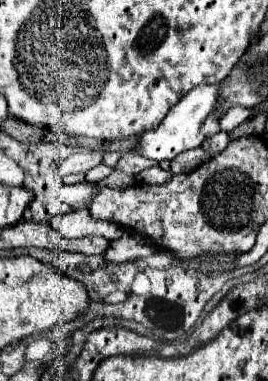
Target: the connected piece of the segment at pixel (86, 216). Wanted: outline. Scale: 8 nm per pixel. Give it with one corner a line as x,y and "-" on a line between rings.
72,210
60,216
54,216
50,222
60,234
64,234
66,238
82,238
82,236
92,236
92,234
100,234
108,240
116,240
122,236
122,228
114,226
114,222
108,220
98,220
92,218
90,210

